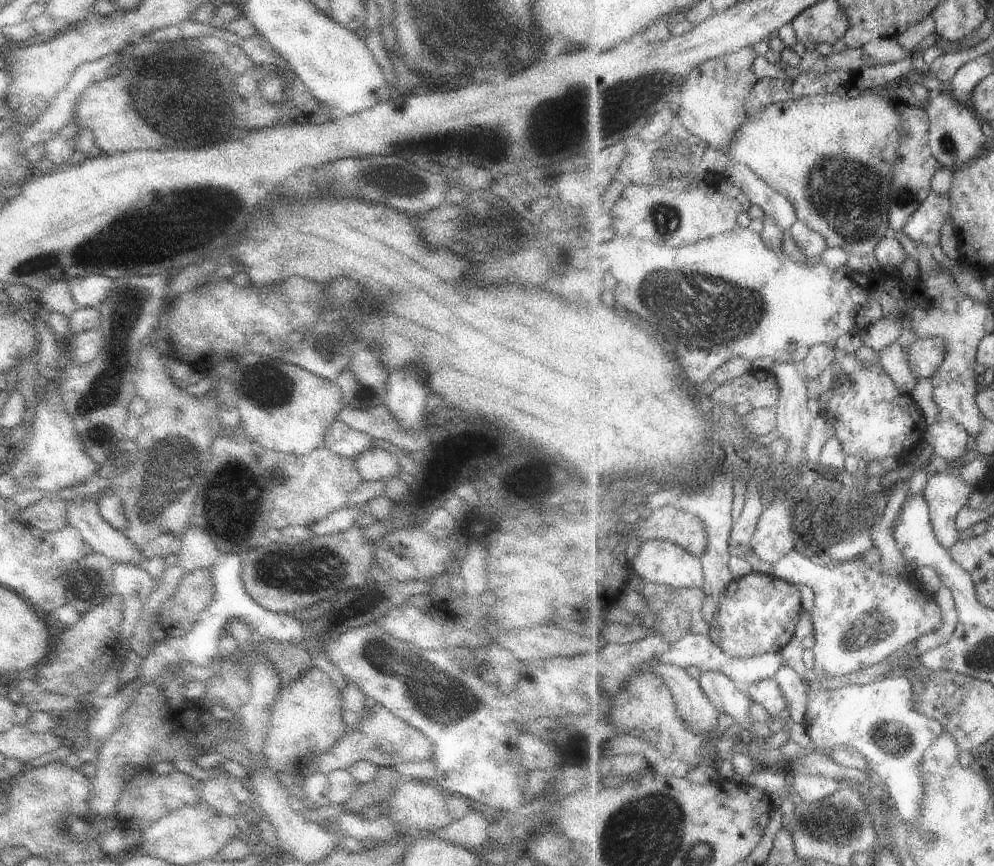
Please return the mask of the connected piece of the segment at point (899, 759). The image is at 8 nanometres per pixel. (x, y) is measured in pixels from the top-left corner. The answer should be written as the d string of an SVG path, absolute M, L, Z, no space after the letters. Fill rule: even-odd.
M897 672L866 685L848 685L838 690L824 688L809 691L809 703L806 715L806 731L815 742L817 748L830 751L836 746L852 746L864 754L872 766L871 773L876 782L880 782L888 795L895 801L895 810L906 824L918 824L924 810L924 756L932 744L944 734L945 726L936 718L930 718L916 710L915 682L910 680L910 674Z

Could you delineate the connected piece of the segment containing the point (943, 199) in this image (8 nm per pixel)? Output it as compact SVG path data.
M936 194L928 198L920 210L910 218L904 233L914 243L933 250L941 244L941 229L952 218L952 194Z

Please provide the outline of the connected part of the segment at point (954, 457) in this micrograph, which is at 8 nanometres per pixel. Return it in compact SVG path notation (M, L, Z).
M946 420L927 427L924 441L933 445L938 457L949 460L954 464L968 454L970 433L960 422Z

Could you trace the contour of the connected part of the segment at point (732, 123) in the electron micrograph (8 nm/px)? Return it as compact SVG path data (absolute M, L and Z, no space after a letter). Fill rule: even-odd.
M748 47L730 56L708 61L694 70L675 100L678 111L674 127L686 127L708 141L711 148L727 153L732 148L736 132L749 119L747 100L748 96L753 97L759 82L754 72L754 62L758 56L753 47Z

